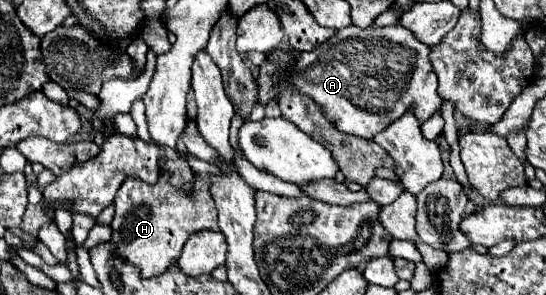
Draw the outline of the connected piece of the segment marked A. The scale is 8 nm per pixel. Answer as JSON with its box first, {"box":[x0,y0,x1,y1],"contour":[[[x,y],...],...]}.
{"box":[287,24,441,138],"contour":[[[395,24],[395,26],[385,26],[385,28],[357,28],[357,26],[347,26],[343,30],[337,30],[337,34],[321,44],[319,48],[311,52],[301,52],[289,72],[291,80],[287,84],[293,90],[299,90],[301,94],[309,96],[319,110],[333,122],[341,132],[363,136],[363,138],[375,138],[381,130],[385,130],[393,120],[401,118],[409,108],[413,108],[415,116],[425,122],[435,110],[441,106],[439,98],[439,82],[435,78],[435,72],[431,70],[431,46],[419,42],[407,28]]]}

